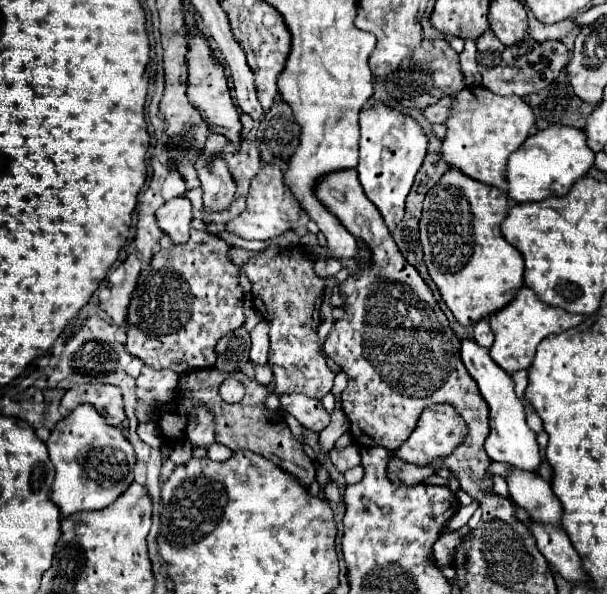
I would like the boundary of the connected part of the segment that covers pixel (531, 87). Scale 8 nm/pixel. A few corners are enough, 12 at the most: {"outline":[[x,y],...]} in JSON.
{"outline":[[477,40],[483,86],[527,96],[557,80],[569,62],[561,40]]}

